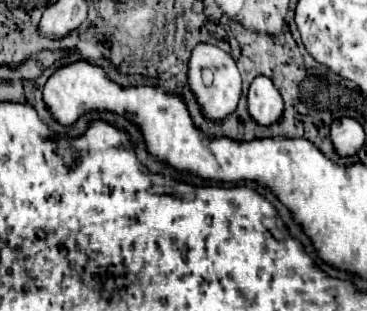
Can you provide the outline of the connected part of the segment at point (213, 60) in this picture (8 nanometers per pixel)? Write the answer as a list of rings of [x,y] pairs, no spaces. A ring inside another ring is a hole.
[[[212,44],[194,46],[192,56],[190,56],[190,64],[188,64],[188,86],[196,96],[196,102],[202,110],[202,116],[212,120],[212,122],[220,122],[220,120],[228,118],[238,106],[238,100],[240,100],[240,72],[238,72],[236,62],[232,60],[232,56],[226,54],[224,50],[220,50],[218,46],[212,46]],[[202,68],[212,70],[212,74],[214,74],[212,86],[202,84],[202,78],[200,78]]]

